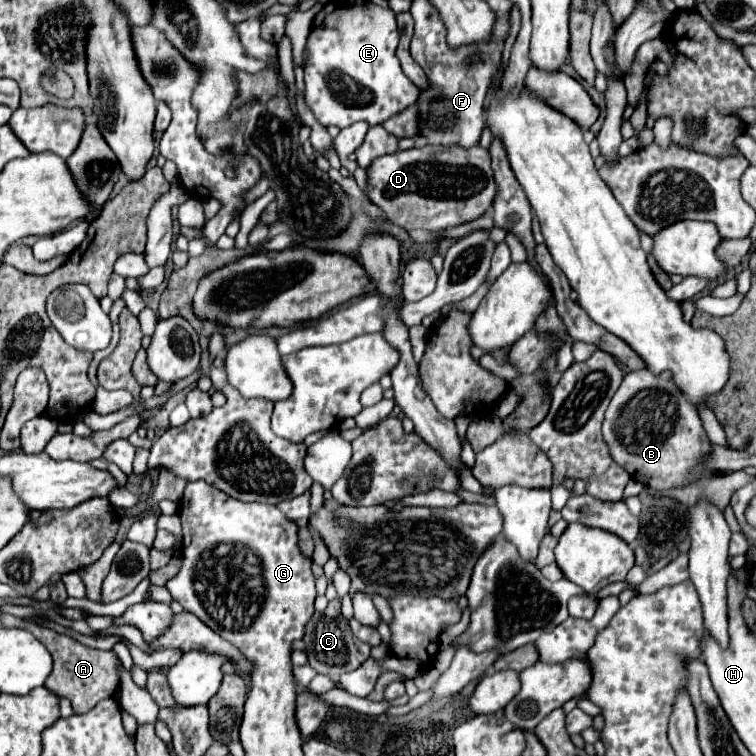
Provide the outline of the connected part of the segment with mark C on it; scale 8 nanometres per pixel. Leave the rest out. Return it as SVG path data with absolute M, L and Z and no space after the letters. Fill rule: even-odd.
M338 593L338 597L328 603L328 607L326 607L324 613L314 613L312 621L306 625L306 635L304 635L306 655L308 655L310 667L316 673L328 675L332 679L338 679L340 675L358 669L370 657L370 647L366 643L360 643L352 635L348 621L340 613L340 597L342 595L344 593Z

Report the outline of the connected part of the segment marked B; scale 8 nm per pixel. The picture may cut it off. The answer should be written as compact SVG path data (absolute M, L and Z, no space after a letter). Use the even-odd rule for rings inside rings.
M648 369L626 373L620 389L608 405L602 431L612 459L624 467L632 479L652 489L686 485L688 471L702 457L702 451L710 449L710 441L696 407L688 403L668 371L660 375L654 375Z

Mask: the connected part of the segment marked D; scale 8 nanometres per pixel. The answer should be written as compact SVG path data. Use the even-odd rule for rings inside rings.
M422 145L408 151L396 151L390 155L376 157L372 165L366 169L366 197L380 207L386 217L402 227L402 229L426 229L426 231L442 231L460 223L468 223L478 219L490 209L492 195L496 193L494 177L490 169L490 153L480 145L472 149L462 147L432 147Z

